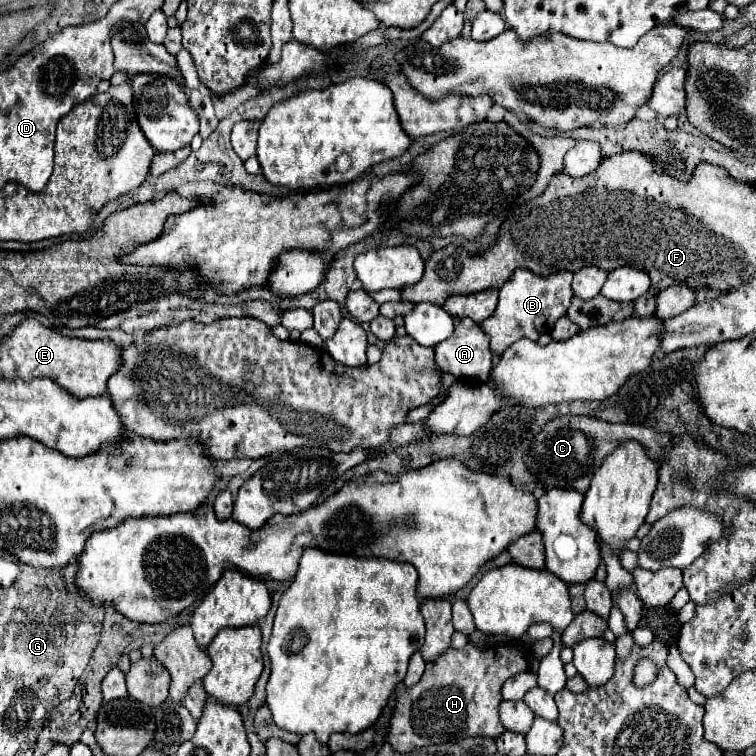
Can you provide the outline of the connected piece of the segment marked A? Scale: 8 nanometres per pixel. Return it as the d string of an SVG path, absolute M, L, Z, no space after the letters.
M460 318L454 326L454 334L434 346L434 360L442 372L452 374L458 380L488 380L492 368L492 352L482 328L470 318Z

